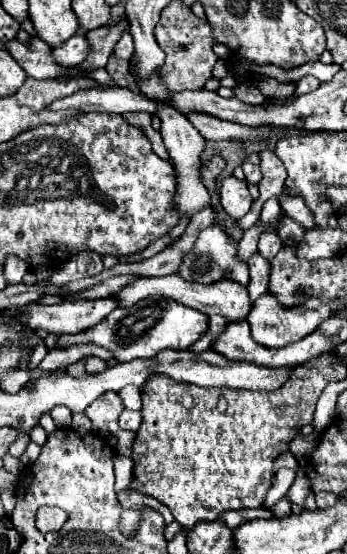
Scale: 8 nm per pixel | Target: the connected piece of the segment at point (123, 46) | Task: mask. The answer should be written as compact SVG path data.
M126 31L126 33L120 37L120 41L116 43L114 53L116 53L118 57L122 57L122 59L128 59L128 57L132 55L132 35L130 35L128 31Z

